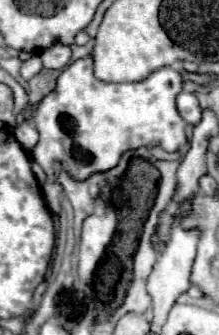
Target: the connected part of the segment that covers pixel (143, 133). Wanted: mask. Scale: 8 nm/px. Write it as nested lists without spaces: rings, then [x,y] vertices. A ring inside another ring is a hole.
[[[89,56],[75,60],[71,66],[67,66],[61,72],[57,80],[57,88],[49,92],[43,100],[39,100],[33,108],[33,122],[39,132],[39,142],[33,150],[33,156],[37,160],[37,154],[41,154],[41,166],[45,170],[49,170],[55,162],[59,162],[73,180],[81,182],[87,180],[91,174],[107,172],[115,168],[125,152],[137,150],[141,146],[163,146],[163,150],[175,152],[183,144],[187,144],[187,134],[185,134],[187,124],[175,108],[175,98],[181,92],[181,88],[183,88],[183,78],[171,66],[159,68],[143,82],[111,84],[95,78],[93,70],[89,68]],[[75,152],[91,152],[91,164],[79,164],[79,160],[75,160]]]

